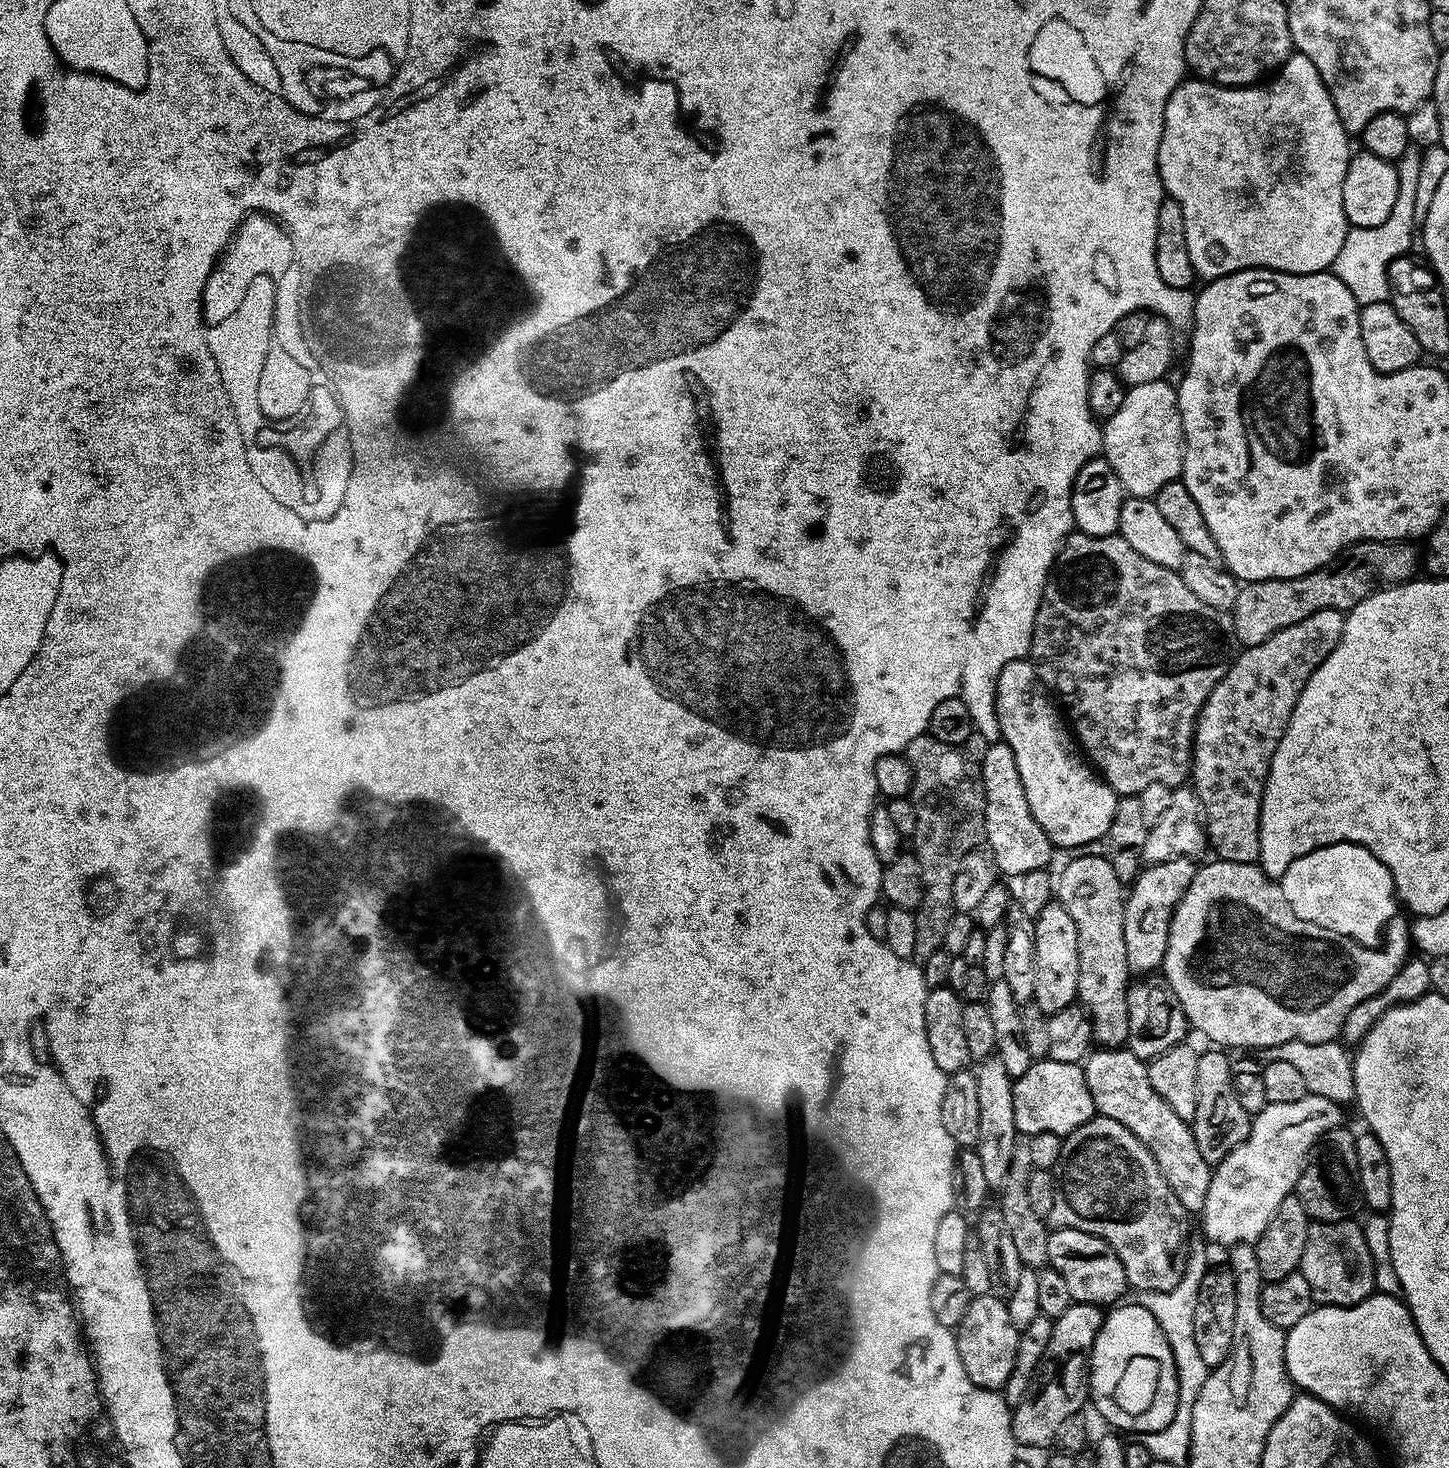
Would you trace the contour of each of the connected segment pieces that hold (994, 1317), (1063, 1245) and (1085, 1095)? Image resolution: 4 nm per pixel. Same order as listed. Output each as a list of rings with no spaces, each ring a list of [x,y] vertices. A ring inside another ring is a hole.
[[[996,1294],[975,1297],[966,1312],[966,1318],[955,1333],[956,1345],[970,1382],[979,1388],[1003,1389],[1004,1383],[1011,1378],[1016,1368],[1021,1335],[1021,1329],[1010,1322],[1007,1303],[1001,1297],[1000,1300]]]
[[[1058,1228],[1049,1231],[1048,1264],[1058,1270],[1058,1274],[1062,1274],[1066,1286],[1070,1286],[1073,1301],[1078,1304],[1112,1306],[1123,1301],[1124,1291],[1130,1288],[1118,1254],[1114,1254],[1114,1250],[1102,1238],[1082,1230]]]
[[[1047,1058],[1033,1062],[1012,1085],[1014,1122],[1017,1133],[1031,1138],[1038,1134],[1058,1134],[1067,1137],[1078,1126],[1090,1122],[1097,1115],[1094,1098],[1090,1098],[1088,1083],[1080,1064],[1058,1062]]]

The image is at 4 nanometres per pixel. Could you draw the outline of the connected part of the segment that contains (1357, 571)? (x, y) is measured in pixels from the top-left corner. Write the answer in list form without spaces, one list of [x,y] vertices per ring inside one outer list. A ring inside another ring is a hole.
[[[1363,540],[1341,552],[1325,568],[1314,570],[1293,580],[1254,580],[1241,587],[1230,613],[1236,639],[1244,648],[1253,648],[1278,630],[1318,614],[1318,610],[1338,610],[1347,613],[1367,596],[1373,596],[1382,588],[1406,584],[1417,575],[1416,567],[1422,564],[1422,556],[1412,542],[1394,540]]]

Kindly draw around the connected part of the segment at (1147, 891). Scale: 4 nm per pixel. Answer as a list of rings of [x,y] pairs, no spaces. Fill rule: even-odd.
[[[1179,856],[1177,860],[1163,860],[1148,864],[1132,881],[1124,901],[1124,937],[1126,962],[1132,974],[1152,974],[1163,965],[1170,938],[1172,912],[1186,894],[1198,867],[1195,859]],[[1140,972],[1140,973],[1136,973]]]

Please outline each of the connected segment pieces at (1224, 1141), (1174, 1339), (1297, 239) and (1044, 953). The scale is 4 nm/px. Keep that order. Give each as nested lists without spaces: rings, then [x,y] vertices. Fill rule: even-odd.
[[[1212,1050],[1216,1052],[1200,1052],[1198,1058],[1198,1110],[1192,1119],[1192,1133],[1198,1142],[1198,1151],[1202,1158],[1213,1166],[1221,1164],[1234,1150],[1248,1137],[1248,1131],[1252,1128],[1250,1114],[1242,1110],[1238,1098],[1234,1098],[1234,1090],[1230,1086],[1230,1056],[1224,1050]]]
[[[1196,1252],[1185,1259],[1180,1281],[1178,1286],[1174,1286],[1174,1290],[1142,1292],[1138,1296],[1138,1303],[1146,1310],[1150,1310],[1150,1314],[1154,1314],[1158,1326],[1162,1326],[1170,1342],[1170,1350],[1174,1354],[1176,1363],[1176,1373],[1180,1379],[1180,1401],[1176,1411],[1178,1419],[1183,1424],[1192,1421],[1192,1407],[1210,1371],[1206,1362],[1202,1362],[1202,1354],[1198,1354],[1198,1345],[1194,1342],[1194,1305],[1198,1302],[1198,1286],[1202,1286],[1202,1278],[1208,1273],[1209,1267],[1210,1261],[1202,1253]]]
[[[1293,51],[1287,62],[1267,82],[1247,88],[1223,88],[1221,84],[1199,78],[1188,78],[1179,84],[1174,94],[1170,94],[1170,102],[1166,102],[1162,142],[1158,146],[1158,170],[1165,193],[1176,200],[1178,206],[1182,206],[1182,218],[1186,222],[1186,247],[1190,249],[1190,262],[1197,277],[1205,281],[1217,280],[1220,276],[1228,276],[1244,268],[1270,268],[1274,272],[1293,272],[1295,276],[1331,269],[1350,227],[1342,206],[1342,182],[1346,182],[1350,159],[1348,140],[1350,134],[1342,126],[1338,110],[1334,110],[1334,102],[1318,70],[1314,70],[1314,62],[1310,62],[1310,58],[1301,52]]]
[[[1059,902],[1046,905],[1034,918],[1034,954],[1036,955],[1035,1007],[1051,1014],[1077,1003],[1078,926]]]

